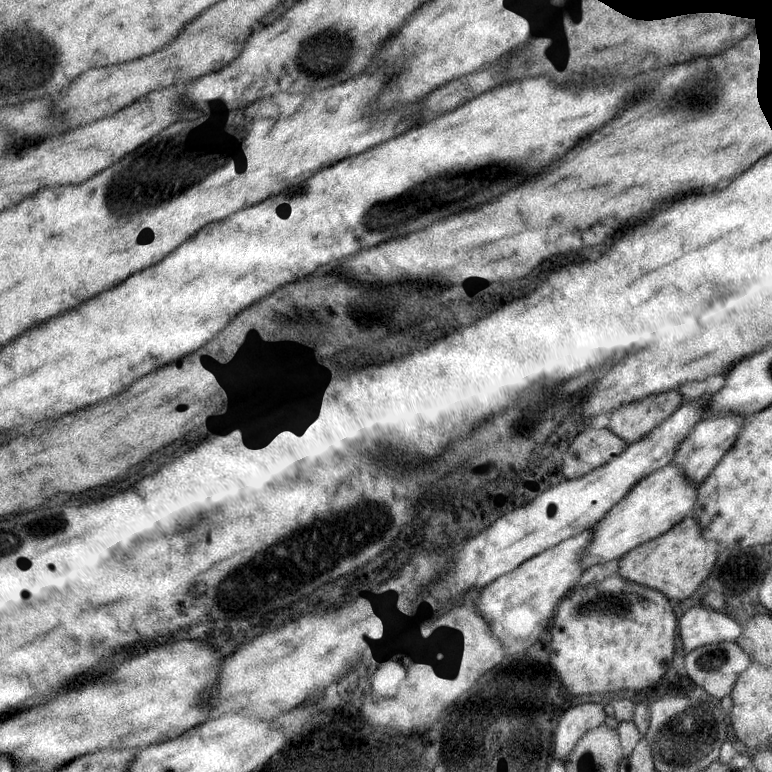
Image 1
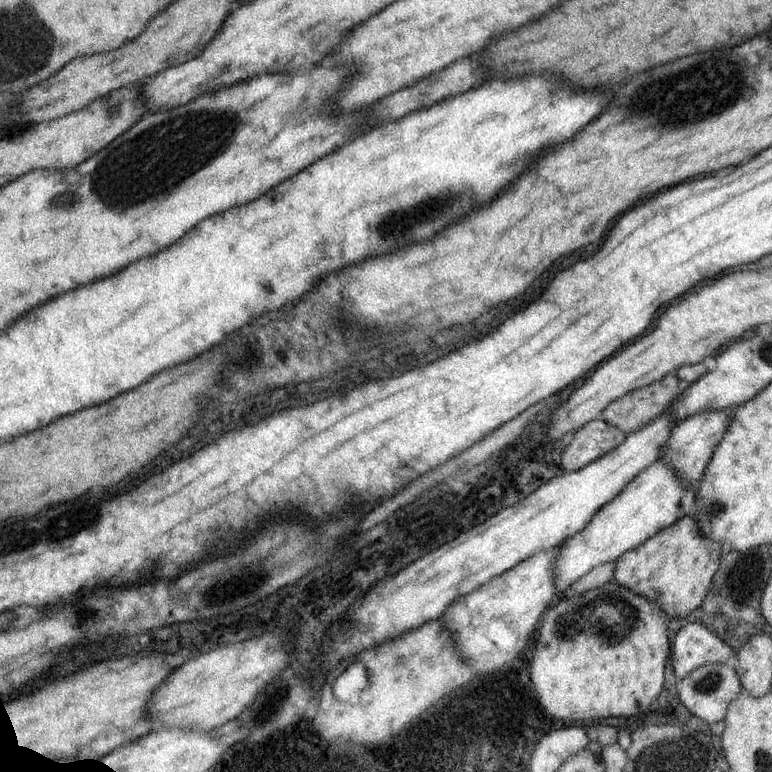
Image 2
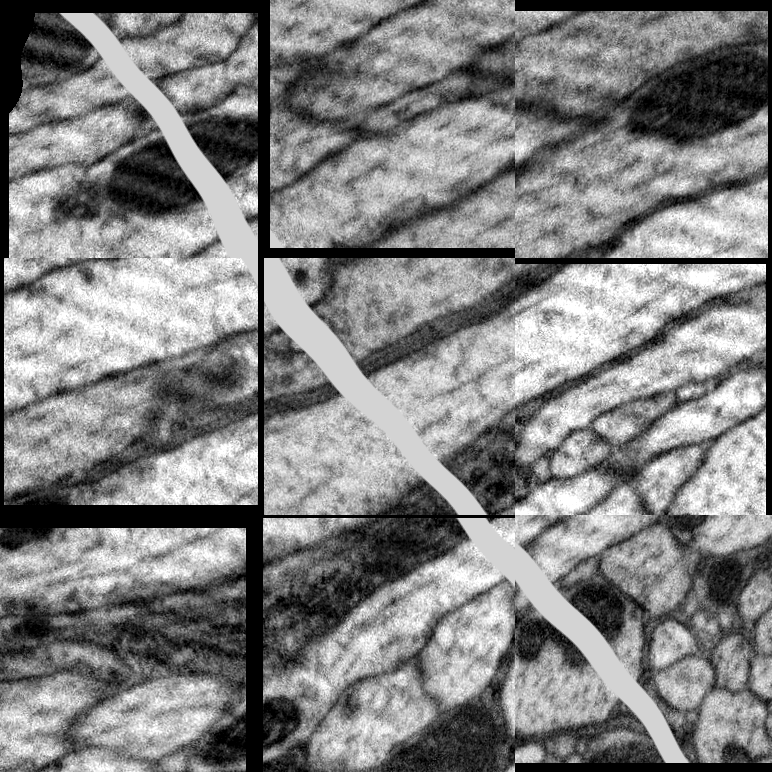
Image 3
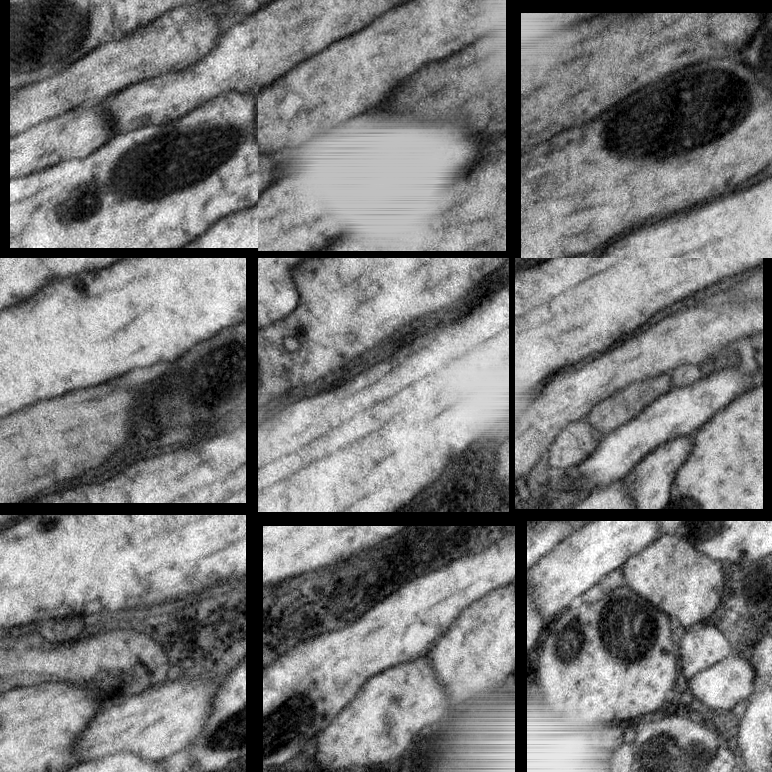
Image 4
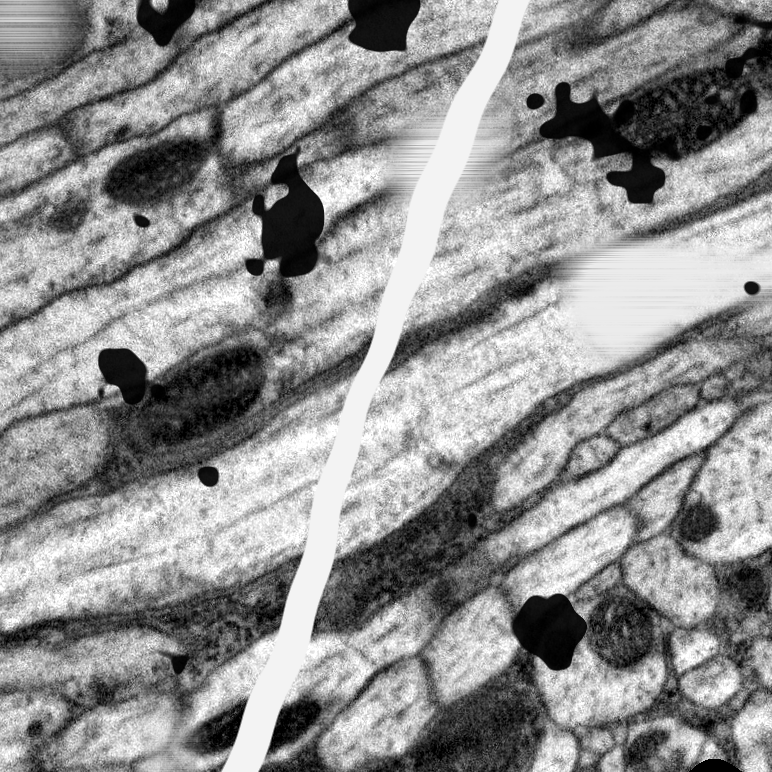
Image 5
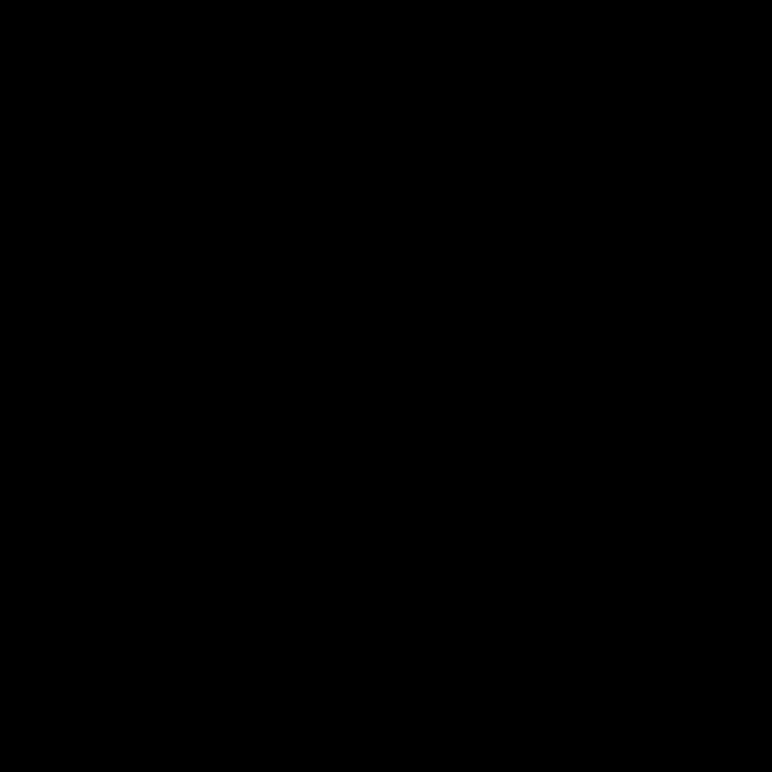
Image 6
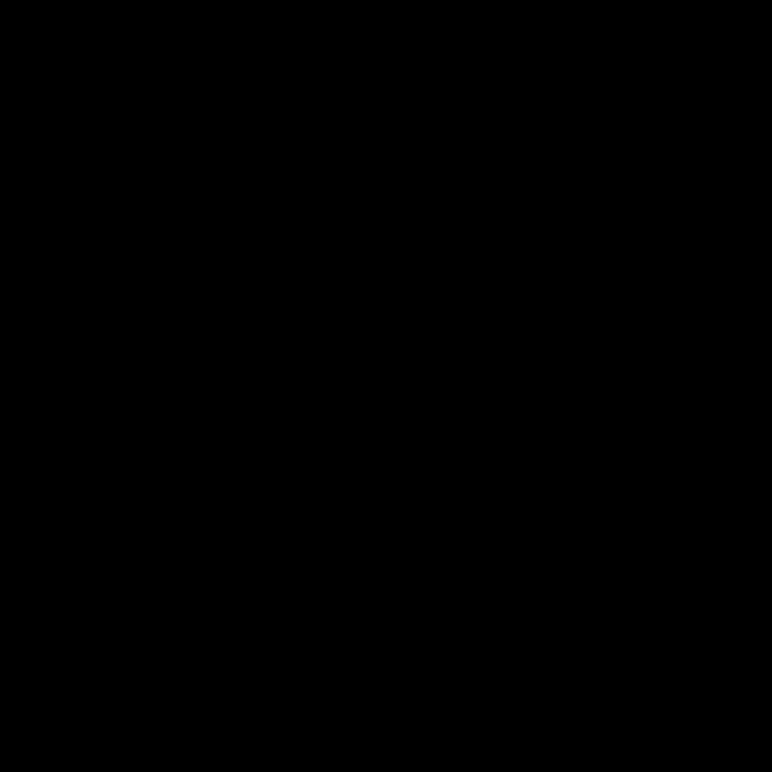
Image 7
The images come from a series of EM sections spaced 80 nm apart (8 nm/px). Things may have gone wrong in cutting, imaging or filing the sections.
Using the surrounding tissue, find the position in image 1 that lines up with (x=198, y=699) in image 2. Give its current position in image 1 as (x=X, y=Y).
(x=234, y=699)

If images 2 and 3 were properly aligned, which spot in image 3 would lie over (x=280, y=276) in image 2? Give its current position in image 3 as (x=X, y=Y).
(x=311, y=272)

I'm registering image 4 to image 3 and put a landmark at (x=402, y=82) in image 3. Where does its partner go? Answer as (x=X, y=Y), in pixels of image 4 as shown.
(x=361, y=102)

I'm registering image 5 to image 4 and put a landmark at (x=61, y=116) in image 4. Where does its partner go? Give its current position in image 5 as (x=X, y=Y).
(x=48, y=125)

